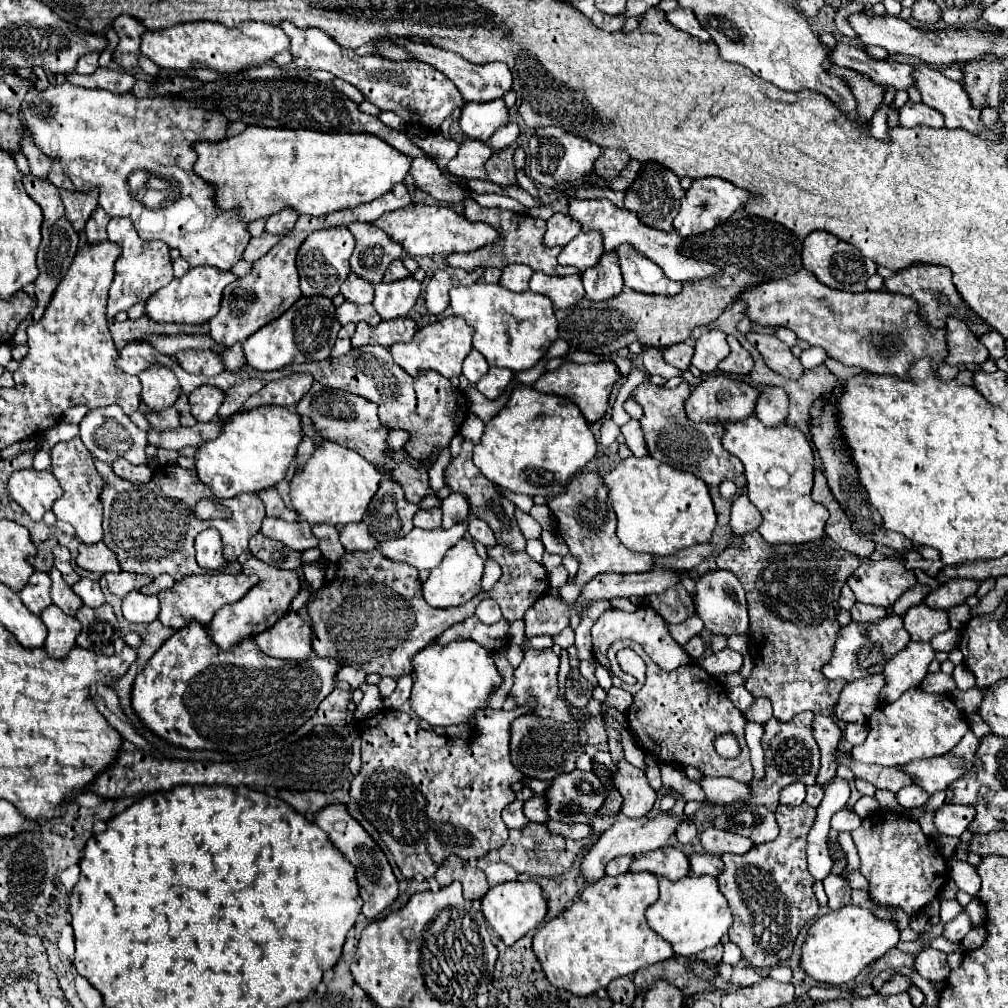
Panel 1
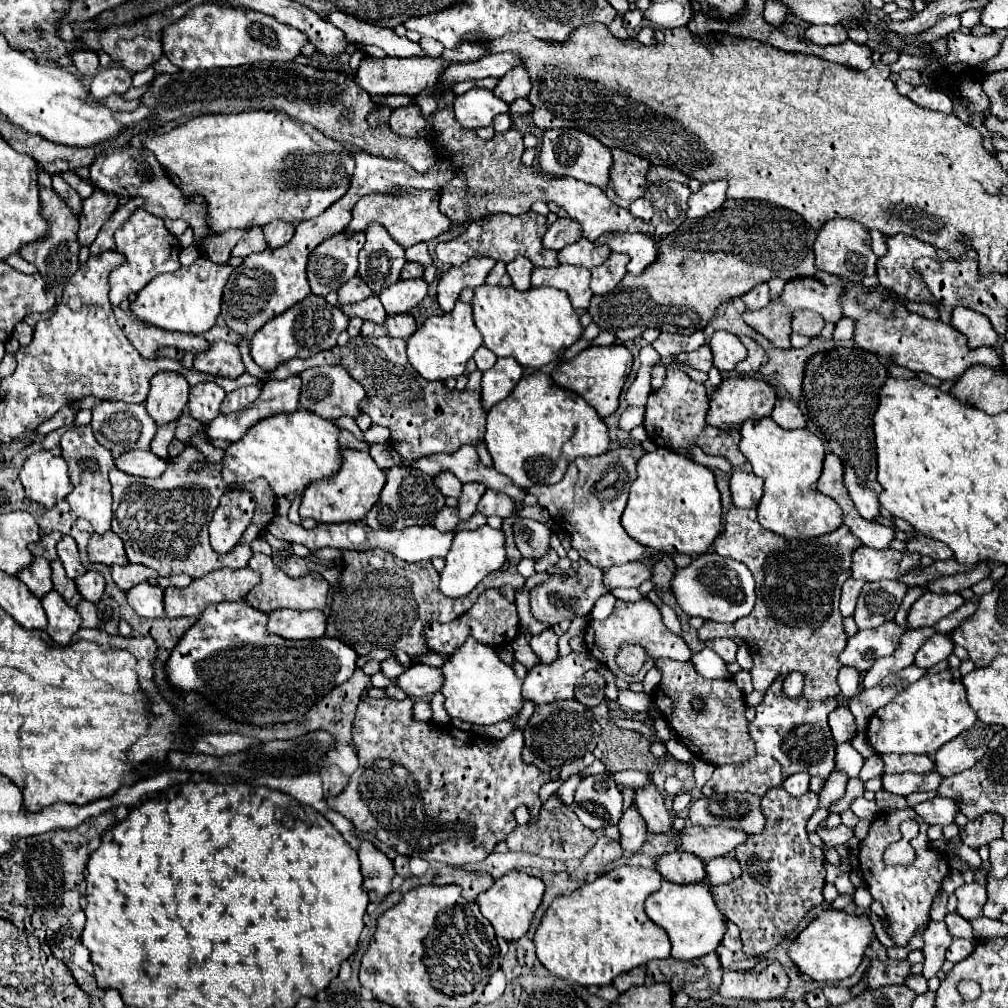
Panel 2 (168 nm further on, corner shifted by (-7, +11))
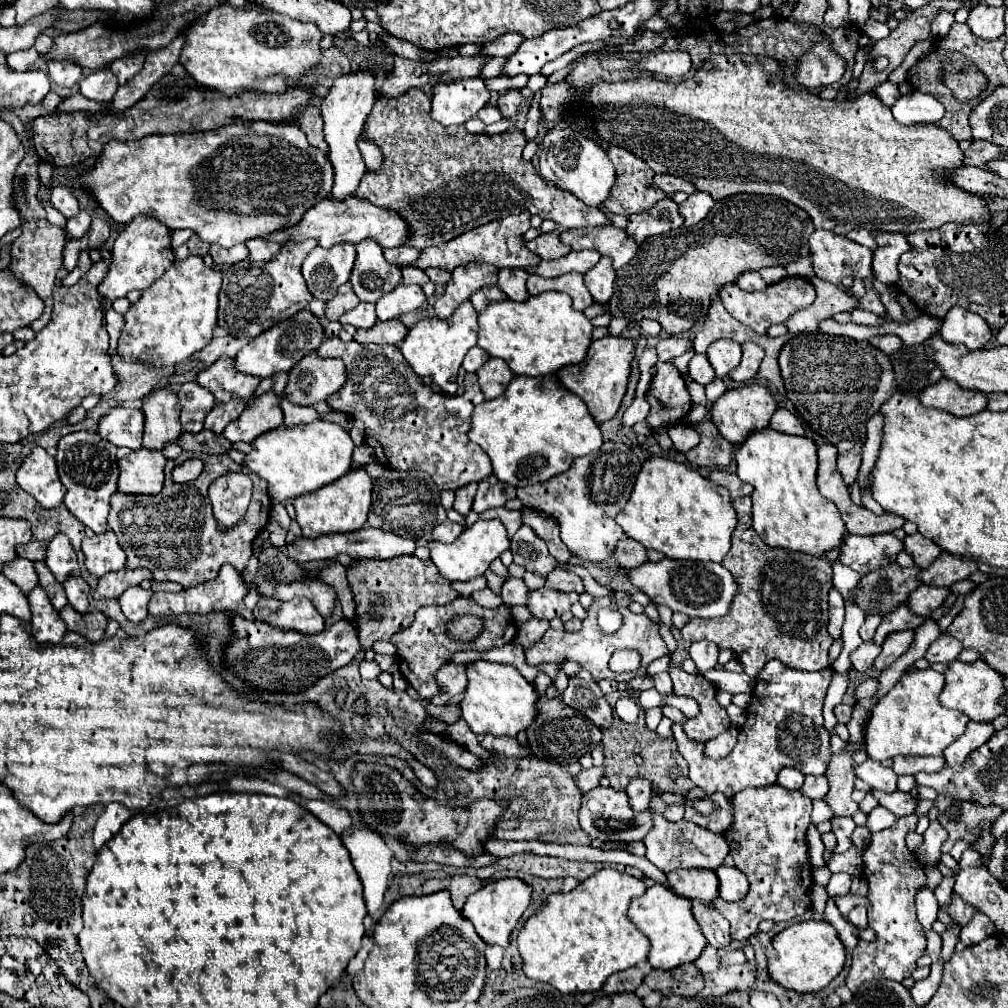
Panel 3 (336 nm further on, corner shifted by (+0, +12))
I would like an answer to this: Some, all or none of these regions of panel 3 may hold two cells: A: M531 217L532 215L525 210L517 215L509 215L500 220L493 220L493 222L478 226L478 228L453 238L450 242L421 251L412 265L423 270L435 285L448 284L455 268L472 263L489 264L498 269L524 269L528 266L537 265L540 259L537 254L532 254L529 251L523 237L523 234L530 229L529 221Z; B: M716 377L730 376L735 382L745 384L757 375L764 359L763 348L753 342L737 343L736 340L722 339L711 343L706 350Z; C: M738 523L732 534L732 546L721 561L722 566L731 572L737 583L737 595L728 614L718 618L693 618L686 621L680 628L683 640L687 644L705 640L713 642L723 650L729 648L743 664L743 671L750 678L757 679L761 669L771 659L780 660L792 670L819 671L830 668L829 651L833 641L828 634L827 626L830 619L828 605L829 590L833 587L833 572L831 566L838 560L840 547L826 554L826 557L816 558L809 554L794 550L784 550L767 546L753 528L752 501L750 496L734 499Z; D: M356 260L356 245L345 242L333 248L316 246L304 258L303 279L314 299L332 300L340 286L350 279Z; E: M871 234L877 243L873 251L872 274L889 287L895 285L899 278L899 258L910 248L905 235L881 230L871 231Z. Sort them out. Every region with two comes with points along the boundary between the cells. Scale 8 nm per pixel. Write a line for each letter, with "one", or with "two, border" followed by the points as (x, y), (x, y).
A: two, border (424, 271), (429, 267), (441, 267), (451, 273)
B: two, border (740, 343), (741, 359), (727, 374)
C: one
D: one
E: one

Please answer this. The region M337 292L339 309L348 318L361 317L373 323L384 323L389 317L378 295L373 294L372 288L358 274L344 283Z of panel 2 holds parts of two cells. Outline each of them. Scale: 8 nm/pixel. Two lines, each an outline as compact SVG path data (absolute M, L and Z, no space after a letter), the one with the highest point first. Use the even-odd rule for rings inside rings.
M358 274L349 279L347 283L344 283L343 287L340 287L337 292L339 306L364 301L373 294L372 288Z
M372 294L371 297L364 299L364 301L342 304L339 309L348 318L361 317L363 320L370 320L373 323L384 323L389 317L376 294Z

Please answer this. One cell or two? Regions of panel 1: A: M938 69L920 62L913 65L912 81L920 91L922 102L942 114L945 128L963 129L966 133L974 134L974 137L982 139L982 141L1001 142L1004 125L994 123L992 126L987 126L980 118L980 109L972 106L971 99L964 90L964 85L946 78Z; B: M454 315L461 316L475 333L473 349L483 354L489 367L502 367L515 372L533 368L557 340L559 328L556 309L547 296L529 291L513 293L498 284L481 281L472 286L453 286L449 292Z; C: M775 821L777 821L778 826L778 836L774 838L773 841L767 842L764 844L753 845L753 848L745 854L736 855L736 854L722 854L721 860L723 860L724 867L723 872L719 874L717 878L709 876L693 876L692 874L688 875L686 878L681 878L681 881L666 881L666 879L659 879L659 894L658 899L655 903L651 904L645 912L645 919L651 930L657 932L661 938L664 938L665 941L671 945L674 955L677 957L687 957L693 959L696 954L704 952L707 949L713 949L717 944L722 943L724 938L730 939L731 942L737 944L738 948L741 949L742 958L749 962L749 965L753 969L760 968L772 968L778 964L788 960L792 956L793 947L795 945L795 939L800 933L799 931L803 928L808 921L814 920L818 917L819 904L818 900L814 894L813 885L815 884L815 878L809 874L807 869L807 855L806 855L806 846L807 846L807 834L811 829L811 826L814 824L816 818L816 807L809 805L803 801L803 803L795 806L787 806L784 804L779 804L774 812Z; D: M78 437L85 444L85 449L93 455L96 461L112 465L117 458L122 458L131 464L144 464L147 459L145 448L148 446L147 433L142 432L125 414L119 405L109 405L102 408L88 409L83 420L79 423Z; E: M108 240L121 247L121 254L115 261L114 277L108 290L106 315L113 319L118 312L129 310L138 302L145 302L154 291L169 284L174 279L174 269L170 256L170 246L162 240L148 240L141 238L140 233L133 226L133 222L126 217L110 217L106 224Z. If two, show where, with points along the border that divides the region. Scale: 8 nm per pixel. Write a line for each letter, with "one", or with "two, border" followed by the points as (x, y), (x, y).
A: one
B: one
C: two, border (717, 878), (718, 891), (727, 902), (731, 913), (732, 921), (728, 927), (727, 937)
D: one
E: one

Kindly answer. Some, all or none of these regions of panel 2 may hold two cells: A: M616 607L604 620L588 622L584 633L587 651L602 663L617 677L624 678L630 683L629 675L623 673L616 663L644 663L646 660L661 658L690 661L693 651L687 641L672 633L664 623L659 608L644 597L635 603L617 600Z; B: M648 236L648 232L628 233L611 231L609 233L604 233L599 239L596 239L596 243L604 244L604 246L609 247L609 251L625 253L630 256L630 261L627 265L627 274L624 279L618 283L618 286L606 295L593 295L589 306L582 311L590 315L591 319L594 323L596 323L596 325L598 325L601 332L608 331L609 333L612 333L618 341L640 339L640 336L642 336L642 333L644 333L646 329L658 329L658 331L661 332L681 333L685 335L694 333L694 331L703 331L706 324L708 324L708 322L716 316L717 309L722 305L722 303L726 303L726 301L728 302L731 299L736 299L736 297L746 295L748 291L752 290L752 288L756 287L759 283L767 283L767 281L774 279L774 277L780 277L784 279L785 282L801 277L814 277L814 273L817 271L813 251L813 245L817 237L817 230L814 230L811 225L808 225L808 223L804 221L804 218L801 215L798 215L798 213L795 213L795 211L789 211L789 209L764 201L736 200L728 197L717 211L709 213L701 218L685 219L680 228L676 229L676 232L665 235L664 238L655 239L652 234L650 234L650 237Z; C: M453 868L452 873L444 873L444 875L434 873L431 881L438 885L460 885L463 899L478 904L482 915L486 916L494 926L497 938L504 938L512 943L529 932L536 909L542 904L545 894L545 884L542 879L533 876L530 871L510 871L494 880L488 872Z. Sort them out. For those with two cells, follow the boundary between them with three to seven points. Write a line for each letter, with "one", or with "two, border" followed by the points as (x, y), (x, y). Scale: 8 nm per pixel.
A: two, border (650, 658), (637, 643), (625, 643), (616, 651), (614, 657), (616, 662)
B: two, border (658, 239), (656, 242), (658, 255), (655, 260), (640, 274), (627, 273)
C: two, border (494, 880), (484, 890), (475, 900)

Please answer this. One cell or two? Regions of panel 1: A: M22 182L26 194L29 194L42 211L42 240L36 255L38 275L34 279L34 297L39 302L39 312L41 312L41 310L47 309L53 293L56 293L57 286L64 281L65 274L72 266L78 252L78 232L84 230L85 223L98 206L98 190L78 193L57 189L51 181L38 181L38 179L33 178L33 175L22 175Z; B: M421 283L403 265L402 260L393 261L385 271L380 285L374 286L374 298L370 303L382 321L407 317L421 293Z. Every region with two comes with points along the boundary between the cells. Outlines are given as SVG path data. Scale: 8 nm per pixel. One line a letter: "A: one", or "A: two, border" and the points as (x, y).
A: two, border (59, 189), (64, 216), (77, 232)
B: two, border (411, 277), (396, 280), (382, 282)

